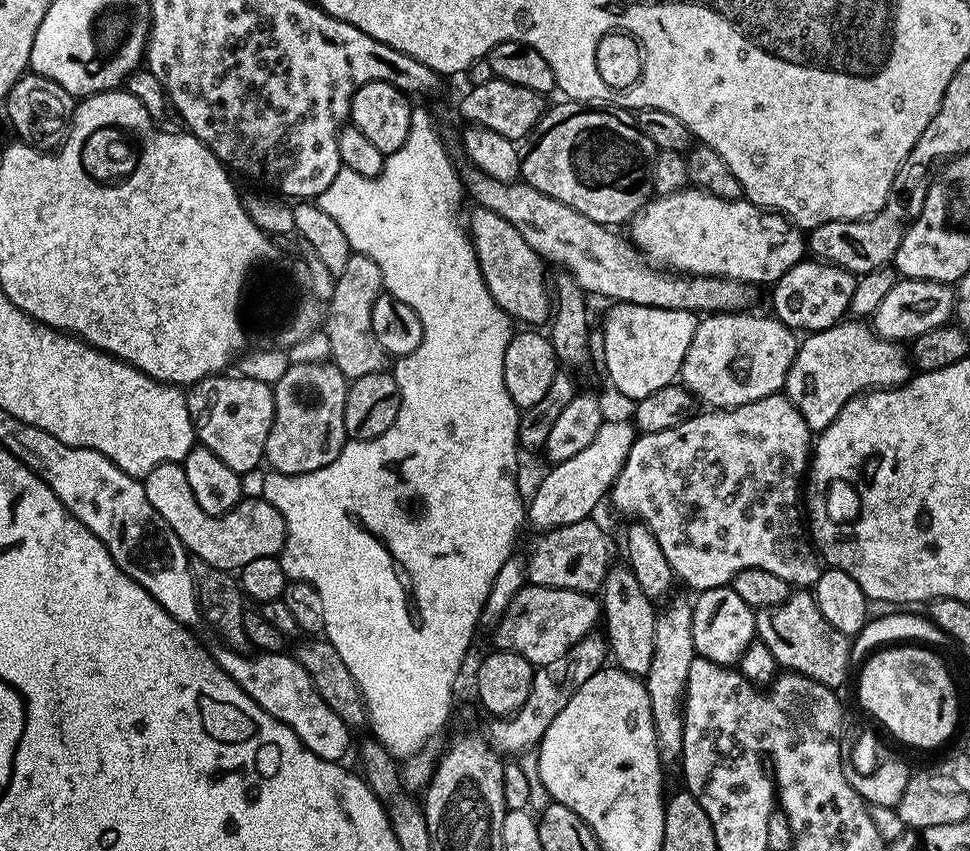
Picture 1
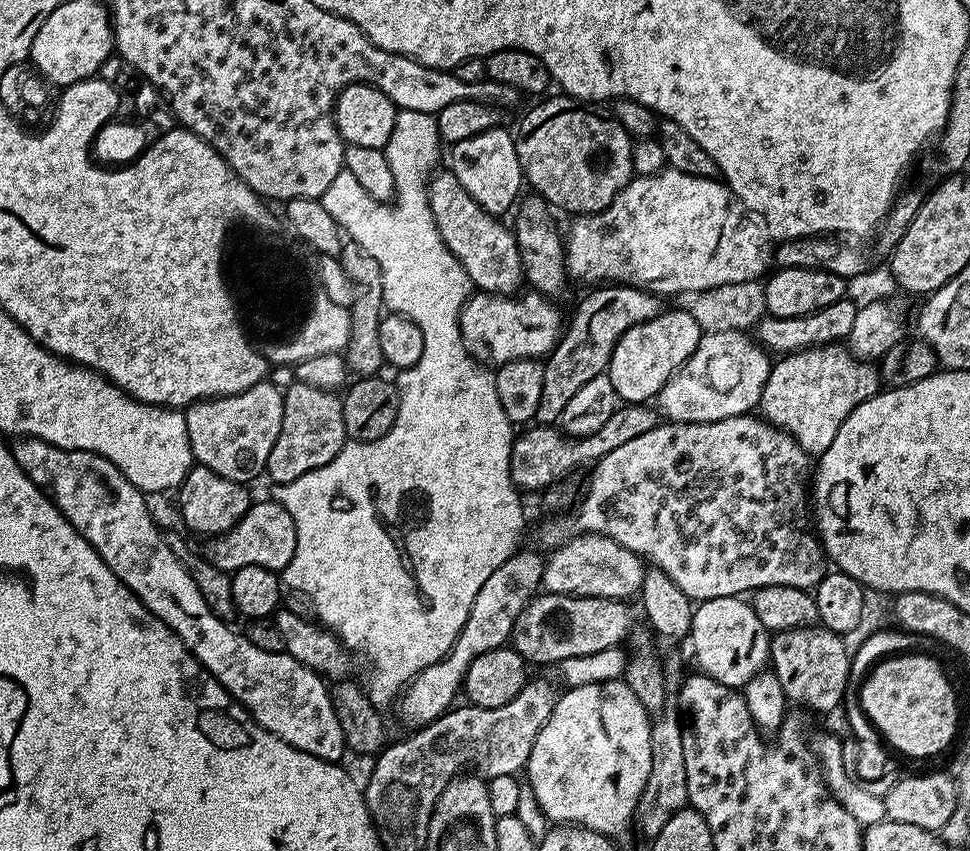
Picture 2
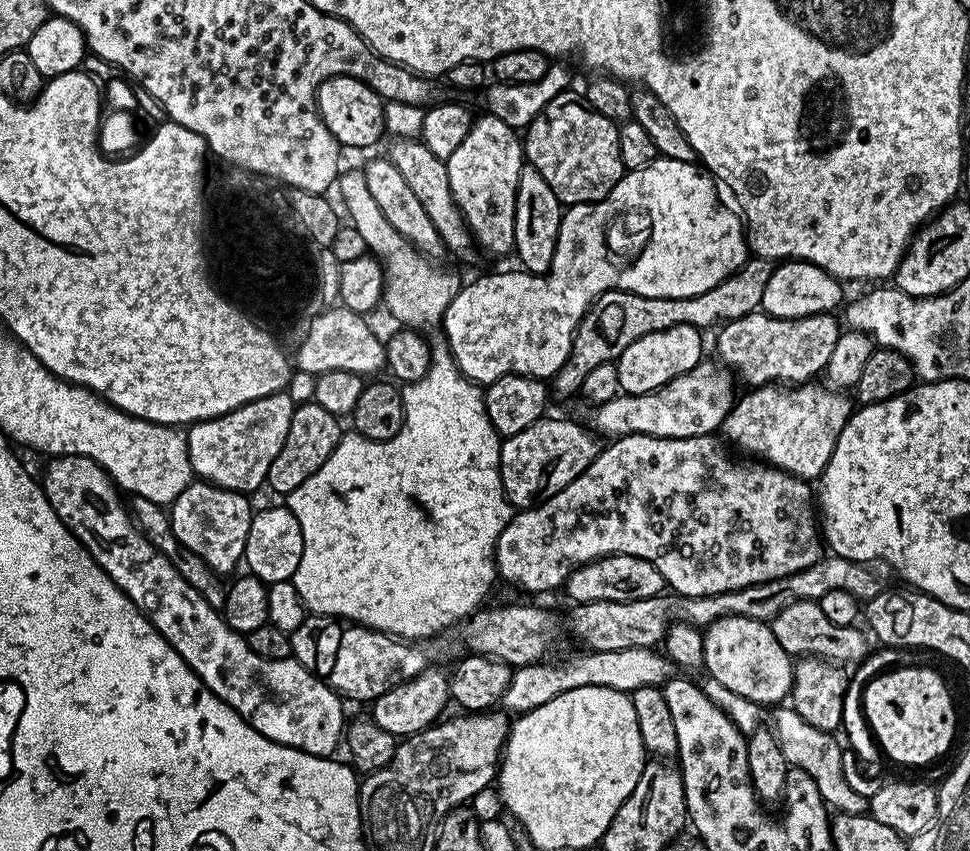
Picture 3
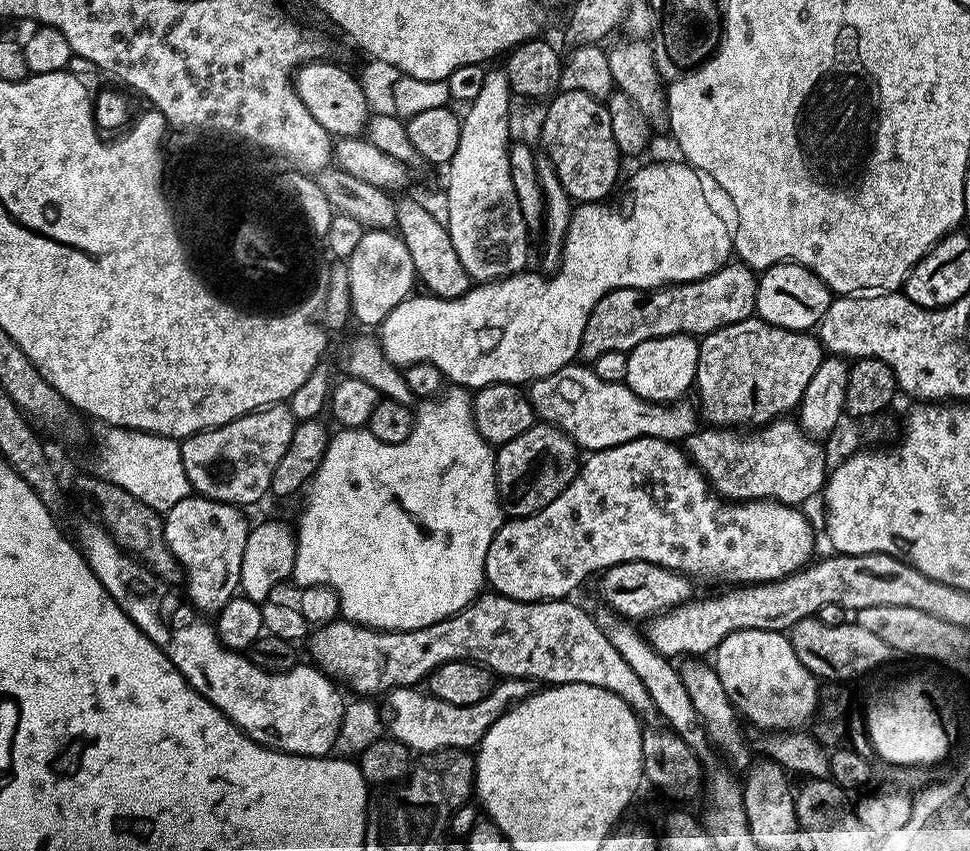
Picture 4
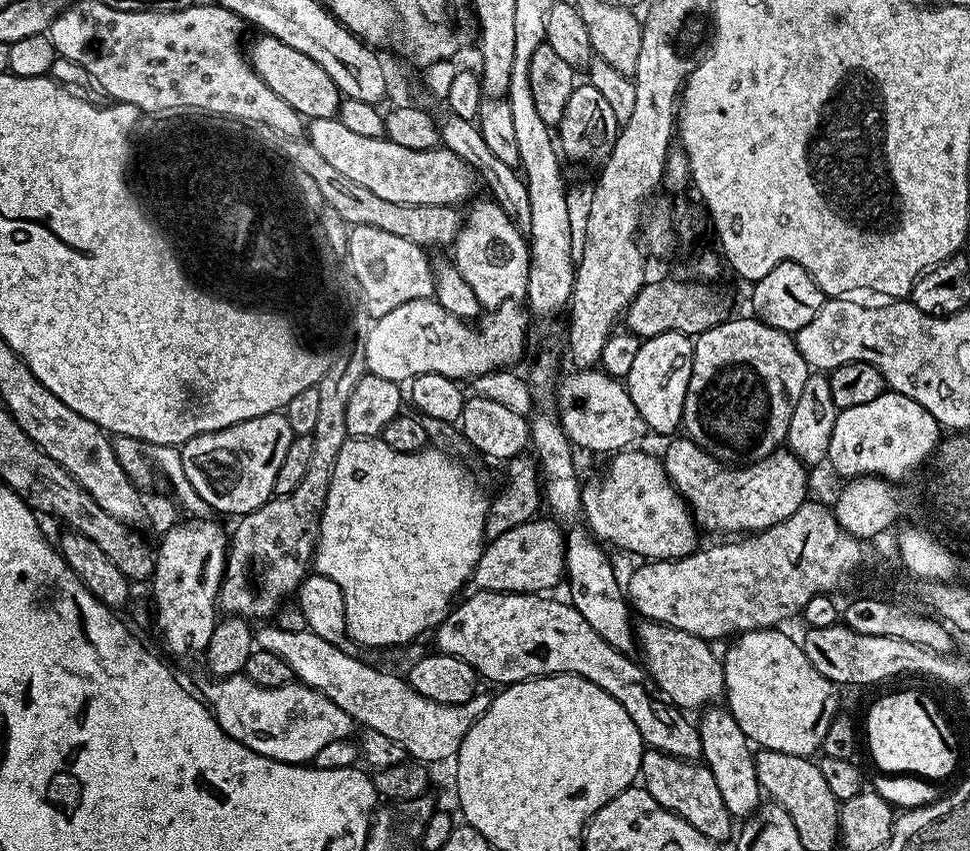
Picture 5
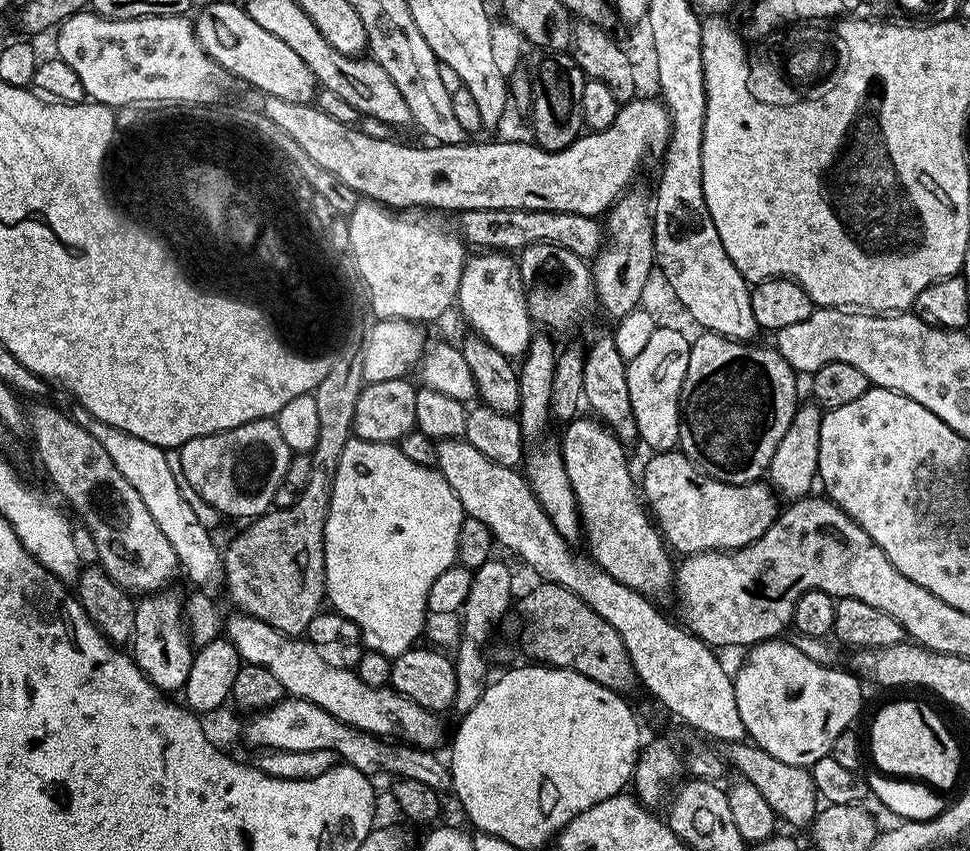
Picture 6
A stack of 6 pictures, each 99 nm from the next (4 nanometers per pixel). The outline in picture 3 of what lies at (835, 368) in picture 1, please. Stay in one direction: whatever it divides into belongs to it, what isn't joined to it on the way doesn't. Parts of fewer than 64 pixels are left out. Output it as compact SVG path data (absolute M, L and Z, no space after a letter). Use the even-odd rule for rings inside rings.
M805 382L795 386L762 384L753 387L749 396L741 400L739 397L733 403L730 414L726 414L718 430L719 435L729 445L737 444L753 452L756 455L753 457L771 464L773 468L781 468L783 472L802 480L815 481L826 470L830 454L834 454L838 434L842 434L854 411L851 395L840 390L829 390L823 383L816 383L820 382Z

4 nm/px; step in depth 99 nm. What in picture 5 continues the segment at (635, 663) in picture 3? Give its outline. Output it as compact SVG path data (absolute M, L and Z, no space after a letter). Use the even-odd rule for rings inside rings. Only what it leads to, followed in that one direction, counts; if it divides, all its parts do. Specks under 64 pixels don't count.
M264 628L260 632L259 629L255 633L254 644L259 651L282 658L282 662L290 666L293 677L299 683L310 686L324 694L326 698L330 698L330 702L334 702L334 706L339 706L341 710L346 710L346 714L350 714L350 718L359 727L361 724L362 727L368 728L364 730L387 742L398 742L398 746L402 746L402 750L416 762L431 764L430 762L453 759L461 746L462 738L466 736L474 722L489 709L491 695L483 692L477 692L469 702L464 703L442 703L422 698L422 694L418 694L418 690L408 685L403 675L395 676L392 672L371 668L370 665L363 664L358 657L343 652L345 649L341 645L323 641L317 634L307 630L295 632L292 628Z

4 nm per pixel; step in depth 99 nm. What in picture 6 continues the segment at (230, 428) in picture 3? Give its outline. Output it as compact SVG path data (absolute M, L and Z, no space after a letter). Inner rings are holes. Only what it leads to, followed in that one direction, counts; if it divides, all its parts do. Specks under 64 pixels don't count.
M265 418L246 422L225 432L190 438L178 449L186 482L214 506L221 517L264 515L273 507L272 499L279 490L292 461L293 453L286 446L275 419Z

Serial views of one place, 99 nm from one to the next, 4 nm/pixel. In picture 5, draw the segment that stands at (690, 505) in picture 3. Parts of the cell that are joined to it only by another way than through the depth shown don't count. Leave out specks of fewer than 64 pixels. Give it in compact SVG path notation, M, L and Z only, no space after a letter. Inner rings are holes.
M621 450L611 457L612 460L608 464L608 469L604 472L604 477L601 480L592 480L589 484L585 483L580 489L580 507L582 509L583 519L586 521L586 527L601 545L609 546L613 544L616 548L621 548L624 552L633 552L636 556L644 556L640 558L647 558L649 561L653 560L677 560L683 556L689 556L691 552L695 552L698 547L696 541L696 532L698 533L698 525L688 508L687 502L680 497L680 492L670 482L670 478L664 469L664 461L659 455L651 456L648 452L632 452L636 450ZM533 518L524 524L514 526L514 530L506 530L506 534L498 534L498 538L488 540L484 552L478 558L478 566L472 572L471 583L482 592L530 592L533 594L552 590L556 583L566 576L564 566L565 533L555 519L540 520Z

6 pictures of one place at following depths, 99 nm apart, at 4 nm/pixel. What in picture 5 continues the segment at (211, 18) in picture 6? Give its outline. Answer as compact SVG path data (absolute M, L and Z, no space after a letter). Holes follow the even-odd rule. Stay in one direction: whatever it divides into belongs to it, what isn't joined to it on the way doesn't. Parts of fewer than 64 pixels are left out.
M260 34L257 37L252 48L250 44L252 68L264 79L266 86L278 94L278 98L283 98L288 105L294 106L294 110L298 110L298 114L308 120L330 118L339 113L342 93L334 78L330 78L330 74L326 74L326 70L322 70L314 58L306 58L306 54L294 50L294 46L286 46L286 42L278 42L278 38L273 36Z

